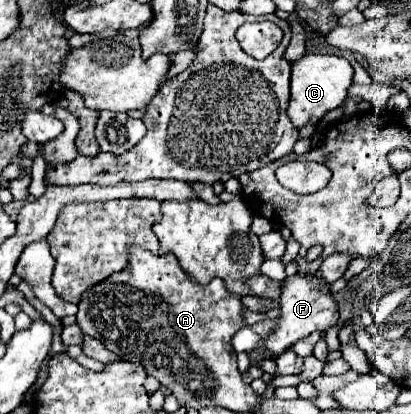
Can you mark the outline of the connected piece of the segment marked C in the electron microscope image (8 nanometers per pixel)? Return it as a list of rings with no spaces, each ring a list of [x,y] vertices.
[[[305,54],[301,60],[293,62],[291,68],[291,100],[287,106],[287,116],[297,130],[307,124],[315,126],[327,112],[339,108],[345,102],[353,78],[353,66],[347,58],[331,54]]]

